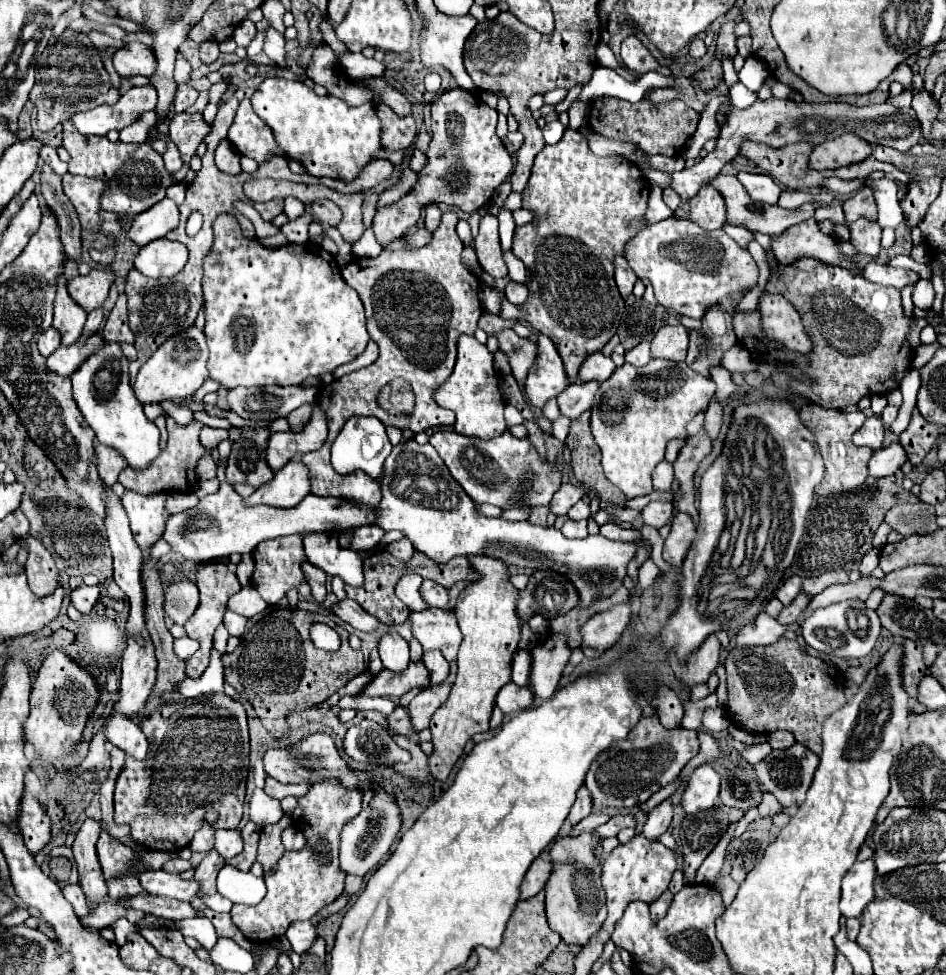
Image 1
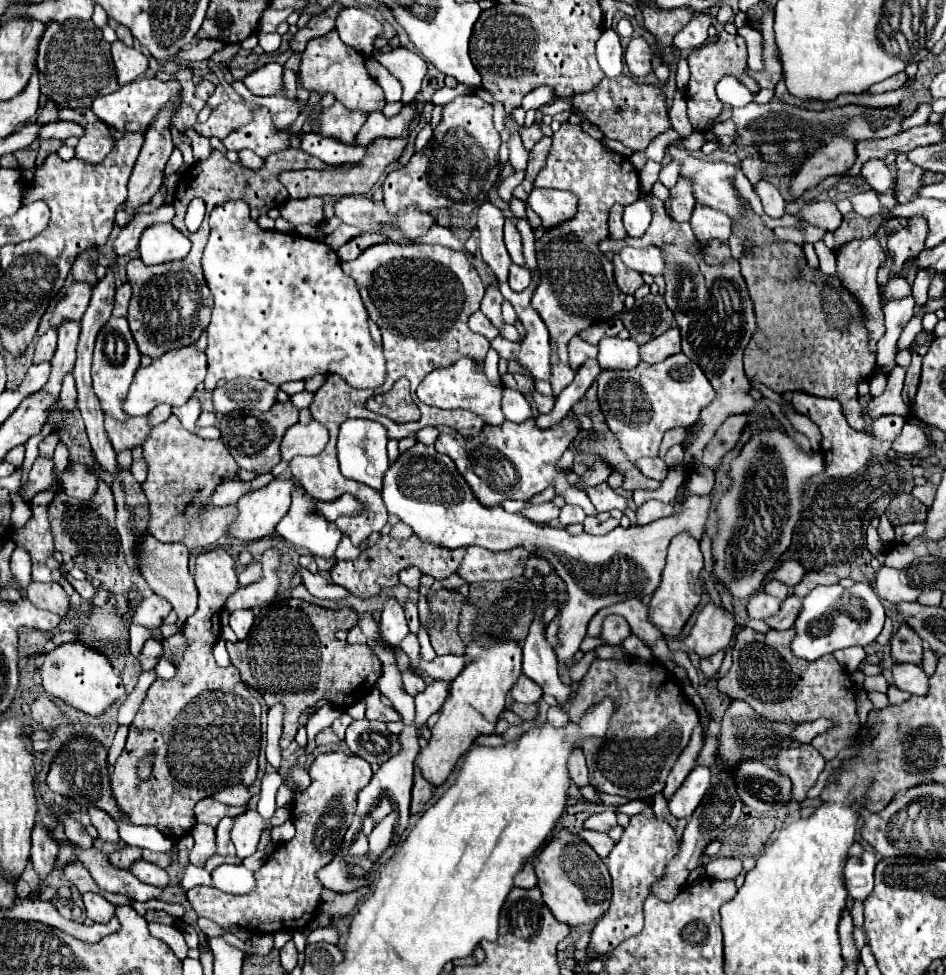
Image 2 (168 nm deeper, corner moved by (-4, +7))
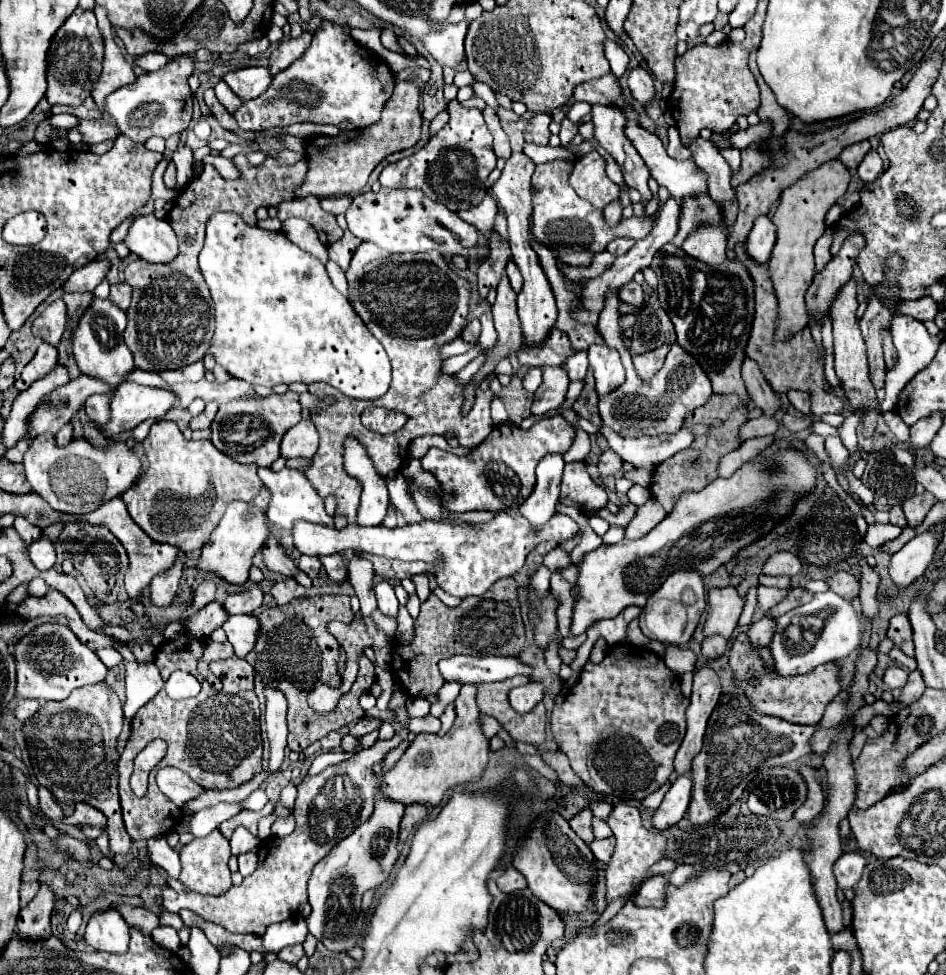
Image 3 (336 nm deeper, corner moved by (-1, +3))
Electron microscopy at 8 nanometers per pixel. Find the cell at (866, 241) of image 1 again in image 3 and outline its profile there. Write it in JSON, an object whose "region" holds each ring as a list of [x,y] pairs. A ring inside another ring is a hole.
{"region":[[[849,280],[835,296],[833,304],[831,304],[831,318],[833,318],[833,338],[835,338],[835,344],[833,344],[833,350],[835,350],[835,372],[837,376],[841,378],[843,382],[843,388],[847,392],[847,398],[853,406],[853,410],[861,408],[863,404],[867,404],[867,418],[863,420],[865,428],[863,428],[863,436],[871,436],[873,430],[875,430],[875,424],[877,424],[877,398],[875,398],[875,386],[871,382],[871,374],[869,374],[869,362],[867,362],[867,346],[865,346],[865,340],[863,340],[863,334],[861,334],[861,328],[859,328],[859,320],[857,320],[857,308],[859,308],[859,302],[857,302],[857,282],[855,280]]]}

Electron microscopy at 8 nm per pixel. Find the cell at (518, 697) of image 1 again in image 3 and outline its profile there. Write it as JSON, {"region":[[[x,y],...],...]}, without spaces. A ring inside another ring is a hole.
{"region":[[[527,682],[509,692],[509,702],[517,712],[529,712],[535,704],[543,700],[543,686],[539,682]]]}

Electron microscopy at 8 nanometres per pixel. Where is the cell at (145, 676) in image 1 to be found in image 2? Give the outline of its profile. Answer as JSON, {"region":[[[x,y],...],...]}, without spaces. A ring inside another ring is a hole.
{"region":[[[150,594],[150,596],[146,596],[146,598],[138,604],[132,622],[150,628],[152,634],[154,634],[154,638],[162,642],[164,638],[162,638],[160,626],[162,626],[162,622],[164,622],[164,618],[170,614],[170,610],[172,610],[170,602],[166,602],[164,598],[158,598],[156,594]]]}

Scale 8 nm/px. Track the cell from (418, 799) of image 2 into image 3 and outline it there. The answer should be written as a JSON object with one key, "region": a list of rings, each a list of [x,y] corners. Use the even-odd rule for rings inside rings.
{"region":[[[409,804],[409,806],[405,808],[405,816],[403,816],[403,820],[401,820],[399,838],[405,840],[405,838],[411,834],[411,830],[413,830],[425,816],[427,816],[427,806],[423,806],[423,804]]]}

